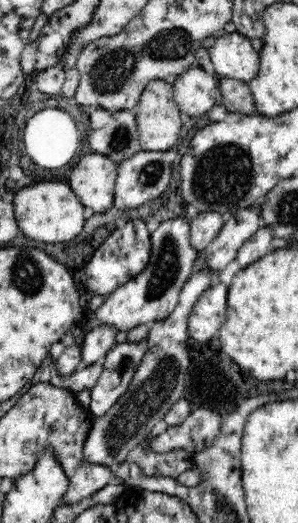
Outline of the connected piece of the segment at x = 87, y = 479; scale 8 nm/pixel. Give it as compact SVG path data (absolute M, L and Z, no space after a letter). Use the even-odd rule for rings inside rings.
M83 462L69 480L64 503L71 505L93 496L98 490L110 485L110 476L112 471L109 466Z

